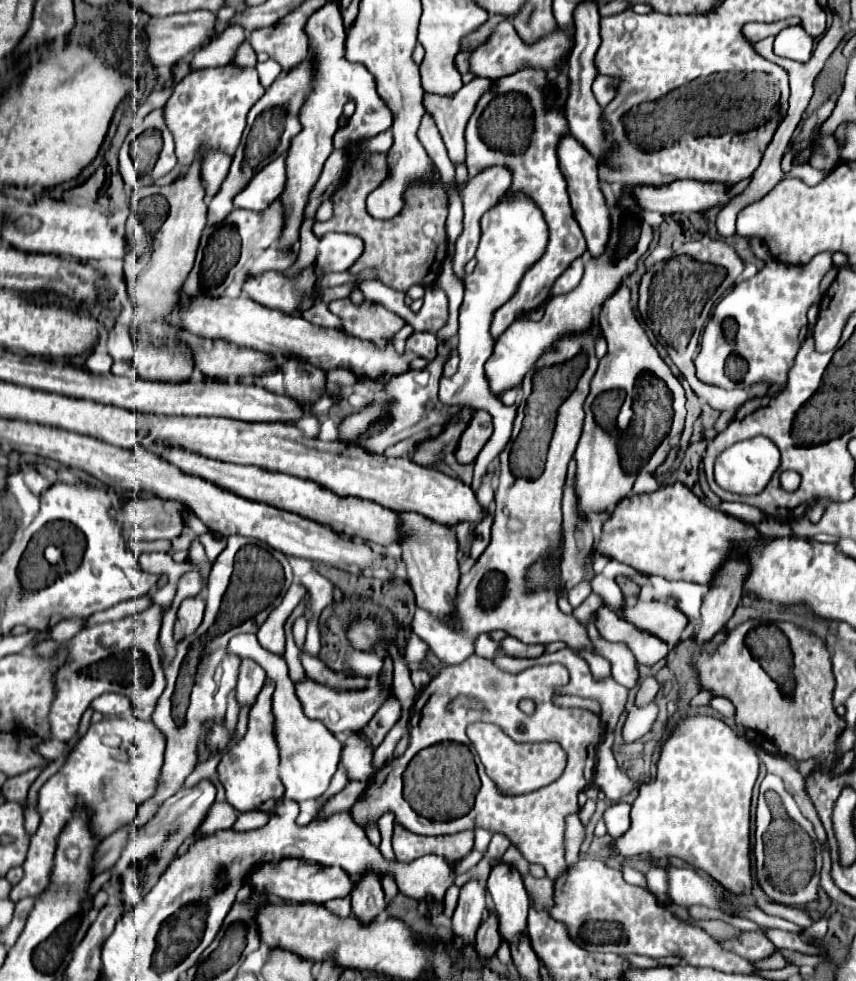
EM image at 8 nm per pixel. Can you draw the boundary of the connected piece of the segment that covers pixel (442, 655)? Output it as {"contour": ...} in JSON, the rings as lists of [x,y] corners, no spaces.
{"contour":[[[589,332],[585,336],[569,336],[555,344],[551,352],[547,352],[537,364],[533,365],[522,382],[523,397],[517,409],[513,424],[510,442],[513,442],[515,422],[521,420],[519,414],[521,406],[525,408],[527,399],[532,392],[533,376],[541,368],[567,362],[575,358],[577,354],[587,354],[589,362],[583,370],[577,388],[569,394],[569,398],[559,406],[555,430],[549,442],[547,452],[547,464],[539,478],[535,480],[515,479],[509,472],[507,464],[503,464],[500,457],[499,478],[497,490],[495,490],[495,518],[491,528],[491,544],[481,554],[481,558],[473,564],[473,568],[461,576],[459,582],[459,594],[457,594],[457,612],[459,612],[459,626],[451,628],[443,622],[439,622],[435,616],[431,616],[425,610],[417,610],[413,618],[413,632],[427,642],[427,646],[433,650],[433,654],[445,664],[461,664],[465,658],[473,654],[473,640],[491,630],[505,630],[509,636],[525,642],[525,644],[549,644],[555,640],[563,640],[573,648],[591,648],[591,640],[587,636],[587,630],[569,614],[563,614],[557,606],[557,590],[539,590],[539,592],[527,592],[525,588],[525,572],[527,568],[539,560],[551,560],[555,566],[560,566],[563,552],[562,541],[562,494],[567,476],[567,464],[575,454],[575,446],[581,436],[583,426],[583,402],[589,394],[591,378],[597,370],[597,356],[593,350],[593,338],[595,334]]]}

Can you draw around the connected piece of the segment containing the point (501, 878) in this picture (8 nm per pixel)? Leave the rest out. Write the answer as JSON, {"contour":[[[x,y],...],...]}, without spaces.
{"contour":[[[499,862],[489,874],[487,890],[495,902],[501,940],[511,942],[511,938],[525,936],[529,898],[521,874],[515,868]]]}

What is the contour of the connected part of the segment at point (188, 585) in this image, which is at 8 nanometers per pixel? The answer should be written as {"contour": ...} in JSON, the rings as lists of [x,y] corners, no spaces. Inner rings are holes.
{"contour":[[[191,570],[187,574],[183,574],[179,578],[179,584],[177,584],[177,596],[171,604],[169,610],[177,610],[179,604],[185,600],[185,598],[191,598],[191,596],[197,596],[201,592],[201,578],[199,578],[199,573],[197,571]]]}

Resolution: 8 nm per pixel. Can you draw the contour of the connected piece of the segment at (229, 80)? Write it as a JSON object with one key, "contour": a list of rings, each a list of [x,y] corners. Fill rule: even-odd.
{"contour":[[[237,64],[193,70],[183,82],[179,82],[163,106],[165,124],[173,134],[179,164],[187,168],[213,150],[235,156],[245,130],[245,118],[263,92],[265,88],[257,78],[257,70],[241,68]]]}

